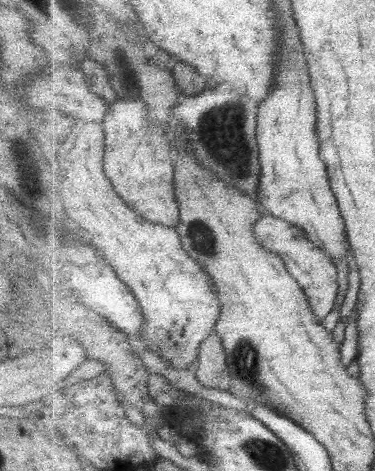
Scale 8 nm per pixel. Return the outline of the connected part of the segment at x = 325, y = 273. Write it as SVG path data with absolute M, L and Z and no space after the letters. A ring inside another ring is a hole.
M264 214L259 221L255 222L255 237L264 247L274 250L276 254L280 255L280 258L284 259L287 269L291 271L291 275L307 294L313 313L320 320L326 318L332 312L332 308L336 306L338 286L340 286L338 284L338 270L336 270L331 256L315 242L312 242L305 230L274 215Z

